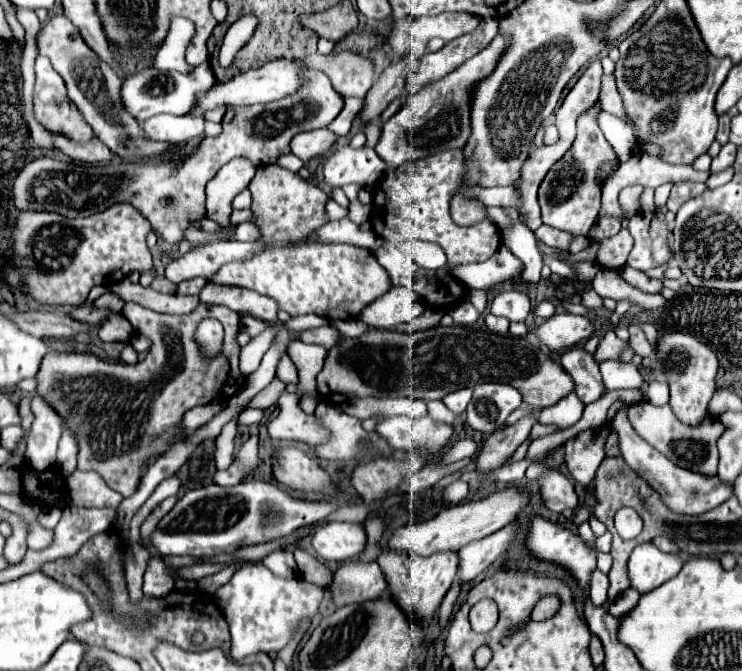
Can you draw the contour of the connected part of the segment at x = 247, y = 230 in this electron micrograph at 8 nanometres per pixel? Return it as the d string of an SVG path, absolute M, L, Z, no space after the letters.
M241 223L231 235L231 241L255 241L255 239L259 239L259 229L251 227L251 223Z

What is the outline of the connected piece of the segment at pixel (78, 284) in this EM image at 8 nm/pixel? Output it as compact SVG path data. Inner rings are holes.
M113 205L103 213L83 219L69 219L53 213L23 211L15 219L13 235L1 259L1 281L15 287L19 293L33 297L43 305L83 305L95 285L115 285L131 271L149 271L153 267L145 237L151 231L149 221L131 205Z

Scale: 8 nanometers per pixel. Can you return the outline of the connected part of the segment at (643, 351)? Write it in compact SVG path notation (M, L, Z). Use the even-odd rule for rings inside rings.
M629 327L629 335L631 335L629 337L629 345L633 347L633 351L637 355L641 355L641 357L649 357L653 349L651 349L651 345L649 345L643 329L641 327Z

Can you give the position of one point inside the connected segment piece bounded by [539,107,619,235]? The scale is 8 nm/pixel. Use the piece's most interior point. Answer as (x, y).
(569, 196)

